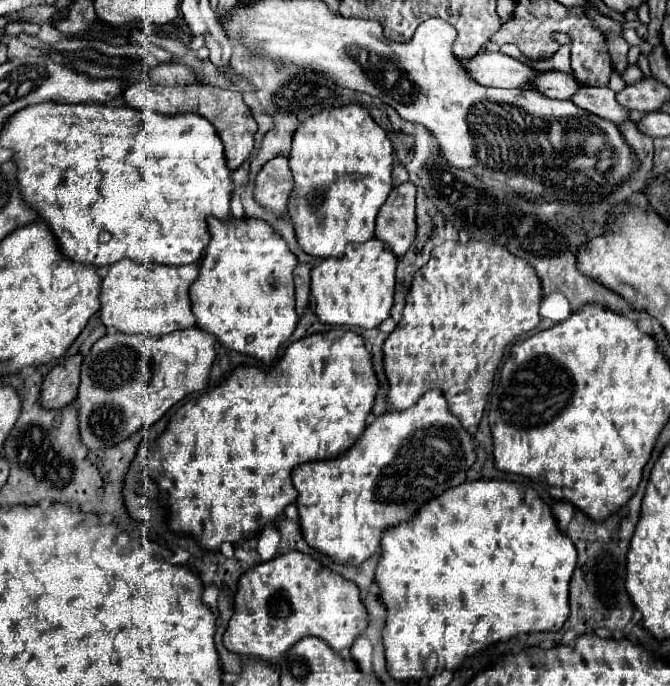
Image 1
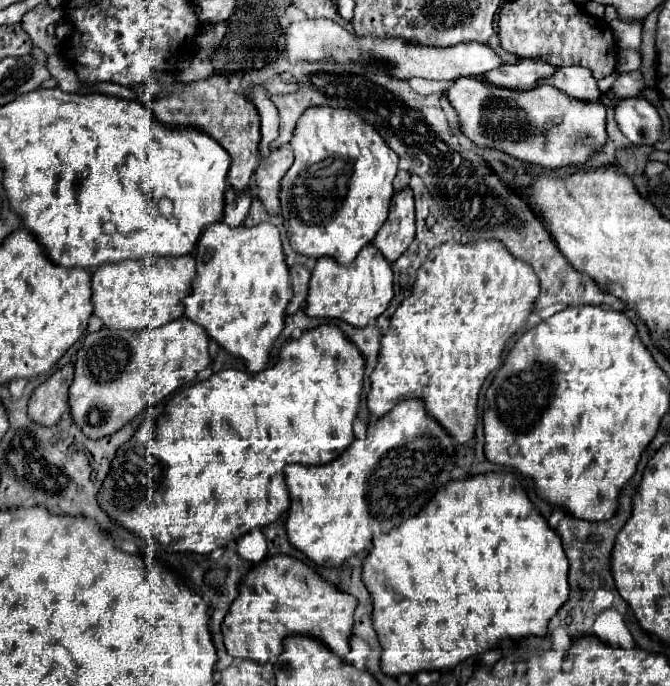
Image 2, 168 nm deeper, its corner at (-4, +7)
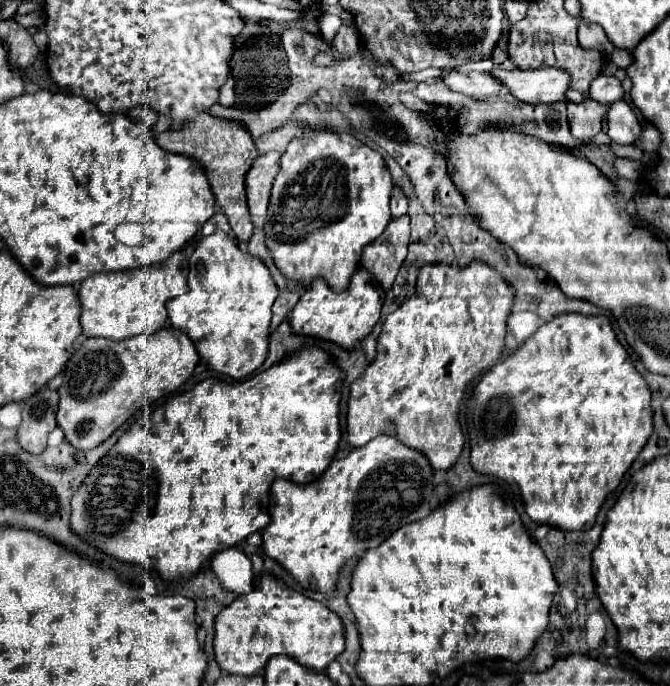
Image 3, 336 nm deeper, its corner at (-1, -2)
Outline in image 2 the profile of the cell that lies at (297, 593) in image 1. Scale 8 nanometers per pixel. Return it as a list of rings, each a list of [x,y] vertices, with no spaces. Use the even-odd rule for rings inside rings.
[[[276,554],[256,564],[242,580],[240,594],[222,622],[224,644],[230,656],[264,664],[278,660],[286,636],[302,632],[316,636],[334,654],[344,656],[350,652],[356,606],[358,600],[354,596],[338,590],[302,560],[288,554]]]

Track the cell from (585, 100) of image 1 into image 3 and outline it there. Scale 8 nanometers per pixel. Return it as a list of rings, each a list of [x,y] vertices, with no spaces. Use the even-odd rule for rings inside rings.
[[[493,69],[491,75],[523,103],[563,101],[565,91],[569,91],[567,81],[571,81],[571,77],[567,77],[567,73],[563,73],[561,69]]]

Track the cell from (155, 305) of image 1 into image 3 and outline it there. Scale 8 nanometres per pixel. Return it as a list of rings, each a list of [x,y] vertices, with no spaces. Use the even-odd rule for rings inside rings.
[[[157,265],[131,271],[95,273],[87,277],[77,291],[81,303],[83,335],[119,341],[143,333],[155,333],[167,325],[165,301],[185,291],[187,291],[187,271],[181,267],[175,273],[167,273]]]

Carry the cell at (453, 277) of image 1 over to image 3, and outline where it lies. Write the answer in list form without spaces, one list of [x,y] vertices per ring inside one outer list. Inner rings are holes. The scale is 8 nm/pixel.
[[[441,263],[441,265],[425,265],[425,267],[421,267],[419,277],[417,277],[417,291],[415,291],[415,295],[409,297],[397,311],[393,311],[391,315],[387,315],[387,319],[383,321],[381,333],[377,337],[377,357],[375,357],[375,361],[367,367],[367,371],[359,379],[355,379],[351,383],[349,401],[347,401],[347,443],[349,443],[349,447],[351,449],[361,447],[361,445],[369,443],[371,439],[375,439],[377,435],[391,435],[391,437],[399,439],[403,445],[407,445],[407,447],[423,453],[423,457],[429,461],[429,465],[431,465],[433,471],[447,471],[451,465],[455,465],[455,461],[459,459],[459,453],[463,449],[463,433],[461,433],[461,427],[459,427],[459,421],[457,421],[459,403],[463,399],[465,389],[469,385],[473,385],[487,369],[491,369],[499,361],[501,351],[505,347],[507,317],[509,317],[511,305],[513,305],[513,289],[489,265],[471,263],[469,267],[461,269],[457,265],[443,265]]]

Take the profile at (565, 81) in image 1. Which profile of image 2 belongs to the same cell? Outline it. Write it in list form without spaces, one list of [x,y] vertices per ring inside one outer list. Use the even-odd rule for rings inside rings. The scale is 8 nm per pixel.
[[[524,58],[516,64],[504,64],[502,68],[498,68],[498,72],[488,72],[486,80],[492,84],[496,84],[498,88],[514,88],[514,90],[530,90],[536,84],[540,84],[542,80],[550,78],[556,74],[556,66],[546,64],[542,60],[532,60],[532,58]]]

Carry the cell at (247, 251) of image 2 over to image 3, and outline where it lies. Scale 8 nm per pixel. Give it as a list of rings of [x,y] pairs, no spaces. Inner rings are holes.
[[[216,231],[209,237],[203,237],[193,255],[189,257],[189,283],[187,293],[169,299],[167,313],[169,323],[175,329],[181,329],[195,343],[199,353],[199,363],[207,365],[211,371],[223,373],[231,379],[245,379],[255,369],[259,369],[267,357],[269,345],[269,321],[271,321],[271,305],[279,289],[275,287],[269,269],[255,257],[251,257],[245,249],[239,249],[235,234]]]

